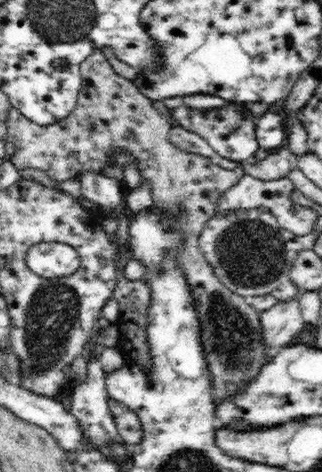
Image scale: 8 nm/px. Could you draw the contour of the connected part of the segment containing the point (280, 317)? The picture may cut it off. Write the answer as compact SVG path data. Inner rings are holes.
M298 297L288 303L278 302L268 311L259 313L261 323L261 345L273 352L288 343L302 331L305 321L302 317Z

